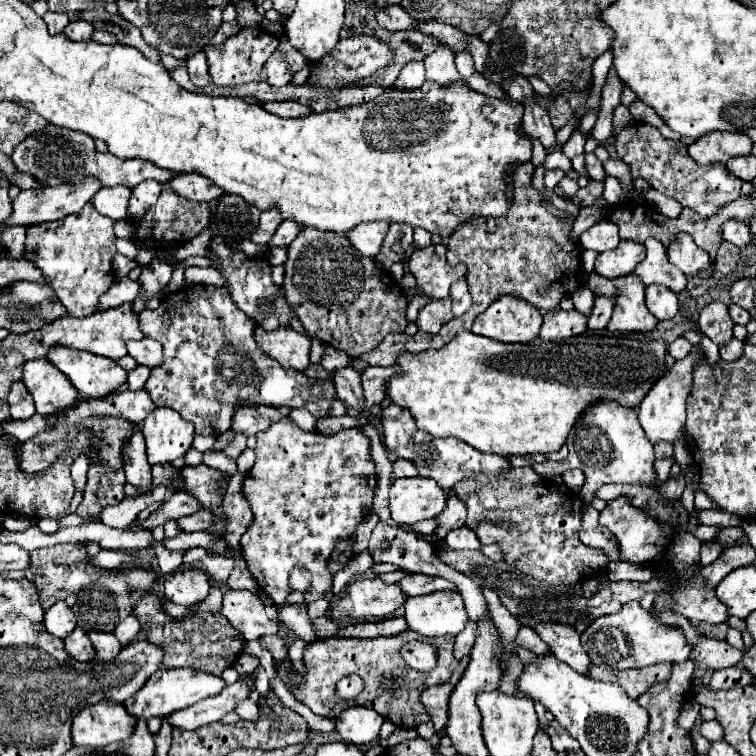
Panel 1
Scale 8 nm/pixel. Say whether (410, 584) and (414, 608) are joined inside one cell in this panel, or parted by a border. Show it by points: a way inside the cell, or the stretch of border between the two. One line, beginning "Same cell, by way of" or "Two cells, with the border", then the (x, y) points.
Two cells, with the border (409, 596), (421, 596), (424, 594), (430, 594), (430, 592), (437, 592), (442, 590), (459, 592)

